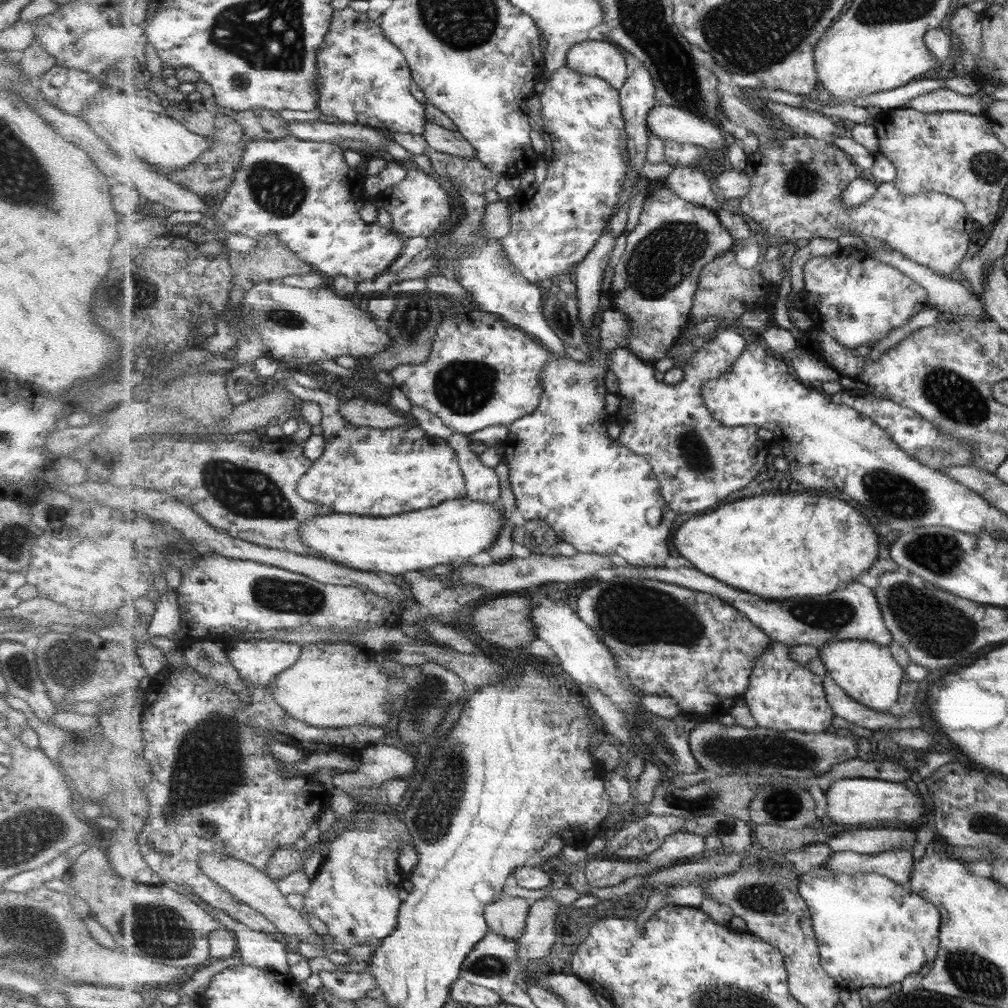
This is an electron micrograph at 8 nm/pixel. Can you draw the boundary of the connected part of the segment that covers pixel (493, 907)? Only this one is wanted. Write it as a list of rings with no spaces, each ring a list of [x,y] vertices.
[[[514,896],[510,900],[499,899],[485,909],[490,930],[505,936],[509,940],[517,940],[526,930],[526,918],[532,904],[522,896]]]

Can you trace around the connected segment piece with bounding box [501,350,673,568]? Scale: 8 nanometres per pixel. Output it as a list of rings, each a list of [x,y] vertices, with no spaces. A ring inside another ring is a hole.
[[[596,350],[587,364],[577,362],[577,360],[553,360],[549,363],[541,373],[541,386],[544,389],[544,396],[541,397],[540,406],[529,416],[524,416],[513,422],[509,426],[507,439],[501,444],[505,452],[504,463],[510,468],[510,481],[512,491],[515,493],[517,501],[517,509],[527,520],[543,519],[546,520],[550,527],[564,540],[571,544],[578,552],[589,552],[595,554],[621,556],[629,565],[635,567],[664,567],[665,560],[671,556],[669,554],[669,544],[671,544],[671,534],[669,530],[673,530],[673,524],[661,524],[660,510],[667,508],[667,501],[662,495],[660,489],[660,480],[657,478],[653,467],[643,456],[639,456],[632,452],[631,448],[627,448],[621,444],[618,439],[609,436],[608,426],[611,423],[609,416],[605,410],[605,398],[609,394],[607,386],[605,386],[605,376],[609,369],[609,353],[605,350]]]

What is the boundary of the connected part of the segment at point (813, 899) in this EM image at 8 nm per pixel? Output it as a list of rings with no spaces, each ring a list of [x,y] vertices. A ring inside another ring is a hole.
[[[821,867],[800,876],[799,891],[812,912],[813,930],[815,930],[817,942],[820,945],[821,962],[825,970],[843,989],[859,990],[864,986],[887,988],[891,984],[895,984],[895,982],[903,982],[909,974],[919,973],[919,970],[925,964],[931,964],[940,951],[940,928],[945,924],[940,909],[932,901],[925,900],[925,897],[921,896],[920,893],[913,892],[911,888],[897,884],[897,881],[891,880],[887,876],[882,876],[880,873],[859,873],[855,875],[836,874],[831,873],[831,869],[827,867]]]

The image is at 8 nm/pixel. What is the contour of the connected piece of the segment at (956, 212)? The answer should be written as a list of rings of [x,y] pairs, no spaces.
[[[805,134],[782,140],[769,140],[762,136],[758,149],[749,157],[746,173],[752,183],[749,192],[740,199],[740,210],[743,215],[750,217],[763,228],[762,233],[769,241],[781,237],[793,240],[806,238],[809,241],[815,237],[836,239],[849,235],[849,231],[861,233],[878,238],[900,250],[907,258],[951,279],[957,268],[960,268],[971,244],[967,232],[969,211],[966,204],[933,190],[905,196],[893,183],[885,184],[885,188],[881,188],[881,192],[877,192],[877,196],[872,196],[865,204],[848,206],[844,204],[843,194],[849,183],[858,178],[860,170],[861,167],[852,160],[850,154],[839,148],[836,143]]]

